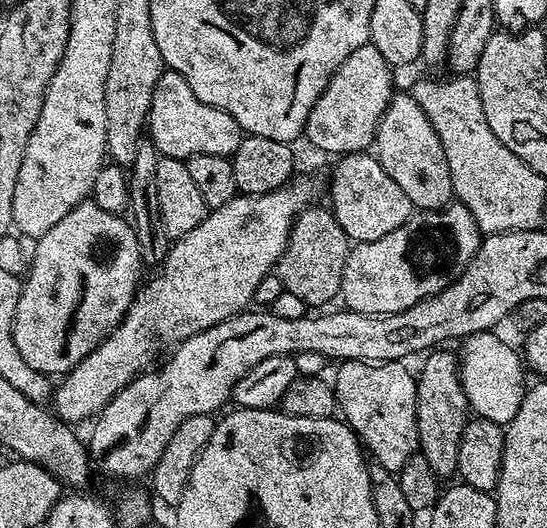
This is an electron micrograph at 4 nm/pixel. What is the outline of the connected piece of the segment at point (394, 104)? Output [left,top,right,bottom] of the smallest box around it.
[372,94,454,211]

